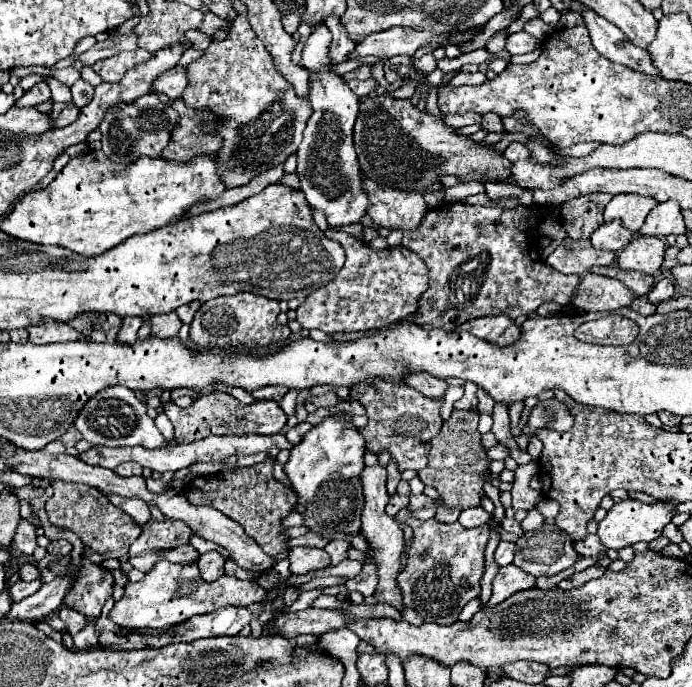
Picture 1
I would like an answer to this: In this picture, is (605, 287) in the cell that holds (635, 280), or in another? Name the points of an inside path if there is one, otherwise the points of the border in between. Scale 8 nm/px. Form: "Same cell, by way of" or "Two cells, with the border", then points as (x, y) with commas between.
Two cells, with the border (591, 272), (621, 281), (637, 297)

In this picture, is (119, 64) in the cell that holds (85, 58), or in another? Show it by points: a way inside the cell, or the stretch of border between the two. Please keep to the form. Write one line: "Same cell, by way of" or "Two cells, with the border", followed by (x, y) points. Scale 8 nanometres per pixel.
Two cells, with the border (93, 68), (97, 62), (102, 62), (104, 59), (109, 59), (124, 51), (134, 51), (137, 48)

